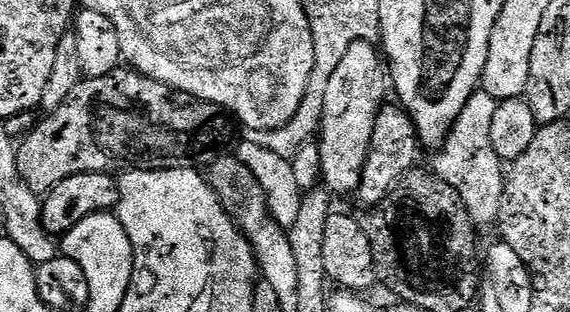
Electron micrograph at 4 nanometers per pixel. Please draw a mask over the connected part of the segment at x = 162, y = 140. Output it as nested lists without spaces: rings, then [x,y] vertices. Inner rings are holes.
[[[127,66],[116,68],[105,76],[81,81],[81,84],[73,86],[72,93],[50,116],[44,116],[37,127],[19,141],[16,157],[20,178],[28,183],[32,192],[47,194],[51,188],[58,186],[58,182],[74,178],[74,174],[116,174],[121,170],[174,170],[204,166],[227,149],[224,147],[228,144],[230,116],[214,102],[185,98],[170,86]]]

